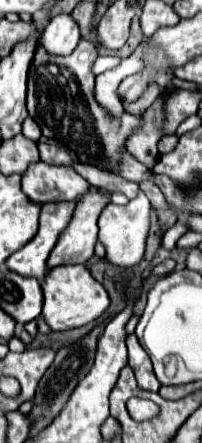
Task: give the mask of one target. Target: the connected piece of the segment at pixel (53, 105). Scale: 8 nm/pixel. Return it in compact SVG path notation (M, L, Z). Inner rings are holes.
M80 40L78 48L70 56L52 56L38 42L36 52L28 72L28 112L38 122L42 134L46 138L54 138L60 144L68 146L78 158L80 164L92 164L100 170L114 172L124 180L142 182L152 180L162 191L166 200L174 200L178 208L182 208L182 196L178 196L178 188L166 175L150 172L142 162L138 162L130 152L126 152L126 140L132 132L142 124L142 114L122 112L114 116L106 108L102 108L94 98L94 82L96 76L92 72L92 64L98 58L96 44L92 40Z

